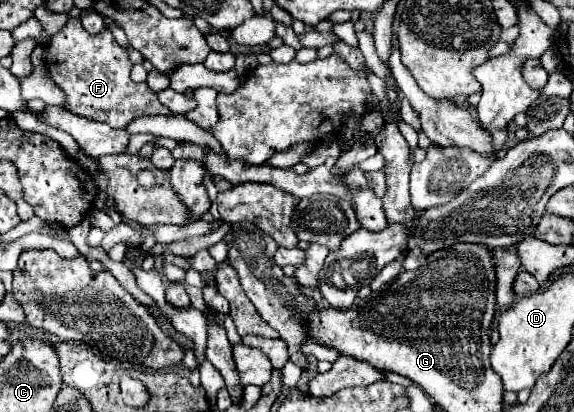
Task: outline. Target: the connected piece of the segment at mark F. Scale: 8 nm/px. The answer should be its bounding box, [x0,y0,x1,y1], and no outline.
[46,18,172,128]

